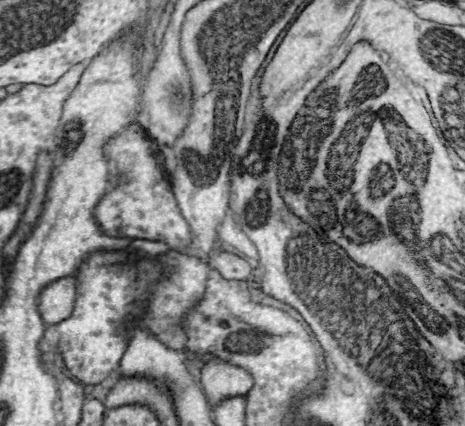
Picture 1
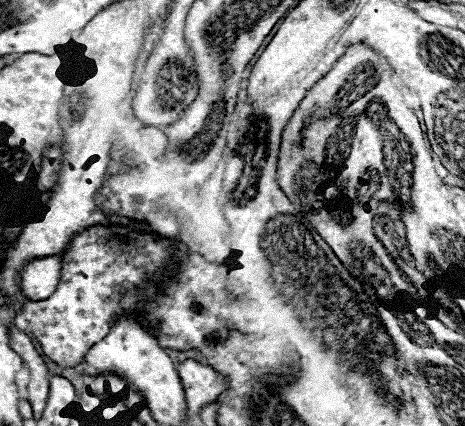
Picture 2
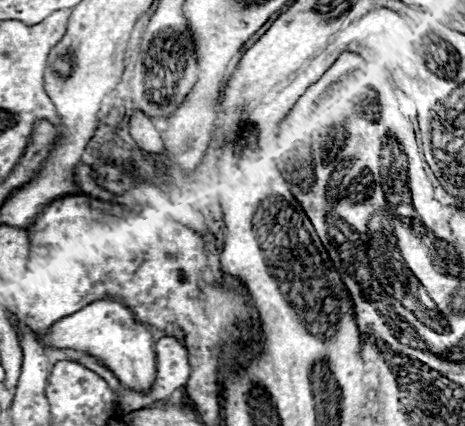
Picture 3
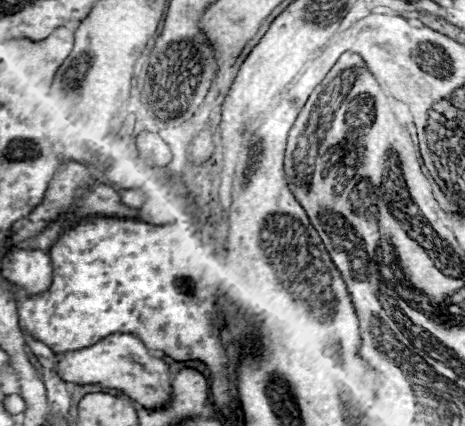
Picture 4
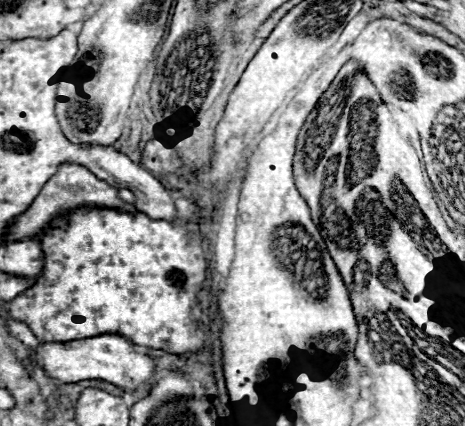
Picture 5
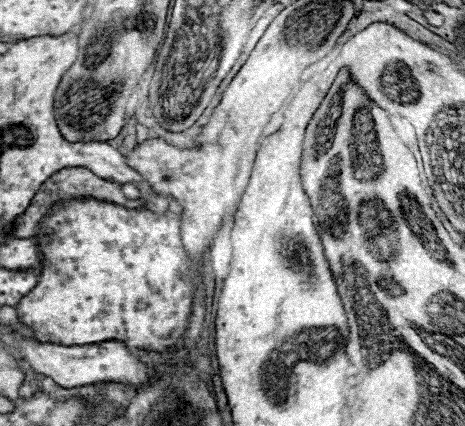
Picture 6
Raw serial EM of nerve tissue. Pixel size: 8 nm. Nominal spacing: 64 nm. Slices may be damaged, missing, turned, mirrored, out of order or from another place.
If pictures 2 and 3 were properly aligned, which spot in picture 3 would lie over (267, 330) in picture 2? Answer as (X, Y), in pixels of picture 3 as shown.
(247, 315)

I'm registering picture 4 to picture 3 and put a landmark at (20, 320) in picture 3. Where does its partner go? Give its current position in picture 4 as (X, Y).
(46, 352)

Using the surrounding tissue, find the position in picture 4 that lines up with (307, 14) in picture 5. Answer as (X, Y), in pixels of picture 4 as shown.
(301, 9)

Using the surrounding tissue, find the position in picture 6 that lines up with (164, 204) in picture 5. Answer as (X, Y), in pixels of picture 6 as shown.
(163, 203)

